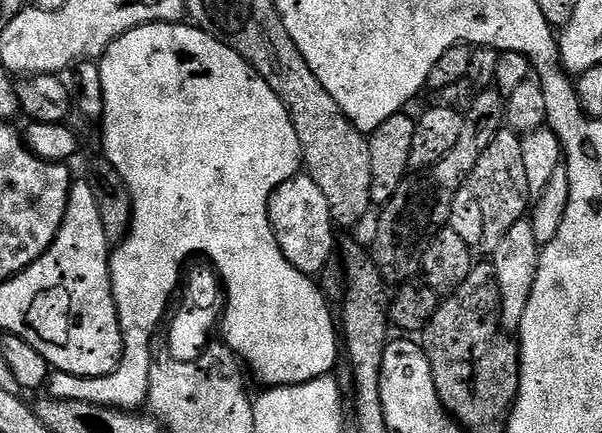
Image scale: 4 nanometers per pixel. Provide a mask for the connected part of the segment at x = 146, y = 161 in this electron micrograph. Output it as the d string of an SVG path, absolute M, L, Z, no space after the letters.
M159 22L156 24L141 24L138 28L128 30L120 38L116 38L112 41L106 51L102 53L100 57L100 78L103 79L103 94L104 94L104 106L106 107L104 125L106 124L106 156L105 159L117 170L120 174L120 178L124 178L124 182L128 186L130 191L130 197L132 198L132 206L134 207L134 217L130 219L130 230L127 232L126 237L120 241L120 243L111 251L110 254L110 281L112 282L112 290L114 291L114 301L116 302L116 310L118 311L118 321L122 327L122 363L114 369L113 372L107 374L107 376L96 376L93 378L86 378L81 381L82 388L58 388L55 392L52 392L53 399L56 400L75 400L76 402L88 402L89 404L99 404L105 408L120 408L123 410L138 410L141 409L141 404L147 403L150 394L150 372L146 368L146 326L152 323L156 319L156 310L160 310L162 304L168 303L168 294L172 293L172 286L175 285L177 275L180 271L182 263L188 258L189 253L194 252L194 248L202 248L210 255L214 256L214 259L218 260L218 264L222 264L223 271L226 272L226 280L230 280L230 316L227 316L226 332L228 334L228 340L234 343L234 348L242 348L242 352L246 352L246 360L244 362L245 367L255 372L260 379L263 380L264 385L273 386L275 388L282 388L286 385L306 384L309 380L315 380L321 376L329 376L335 370L334 363L337 362L338 356L340 360L340 332L336 327L336 316L330 313L328 303L328 297L325 292L322 291L321 287L311 277L305 276L300 270L296 270L296 266L292 266L292 262L288 262L288 258L284 258L284 254L280 250L278 245L278 239L274 233L274 228L270 224L270 198L274 195L274 191L281 186L285 180L291 180L293 176L299 175L300 169L303 167L302 163L302 147L300 146L300 138L296 134L296 130L292 126L292 118L288 114L288 110L284 106L284 102L277 94L272 90L272 86L268 86L268 82L264 82L264 78L258 75L258 71L253 68L249 62L244 59L240 54L236 54L236 50L232 50L228 46L224 46L224 42L220 42L216 38L212 38L204 31L204 29L195 26L190 22Z

